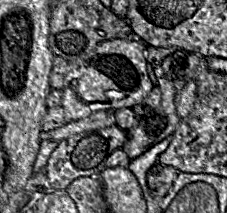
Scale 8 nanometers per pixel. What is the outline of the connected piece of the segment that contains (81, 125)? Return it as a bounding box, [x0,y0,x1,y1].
[40,110,116,142]

